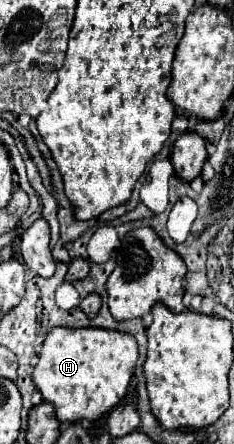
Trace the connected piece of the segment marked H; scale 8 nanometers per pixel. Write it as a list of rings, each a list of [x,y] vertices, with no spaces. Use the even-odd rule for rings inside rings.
[[[55,327],[45,335],[39,363],[33,371],[33,383],[43,399],[55,405],[59,421],[93,421],[103,413],[109,413],[125,397],[135,361],[137,343],[131,333],[95,327]]]

